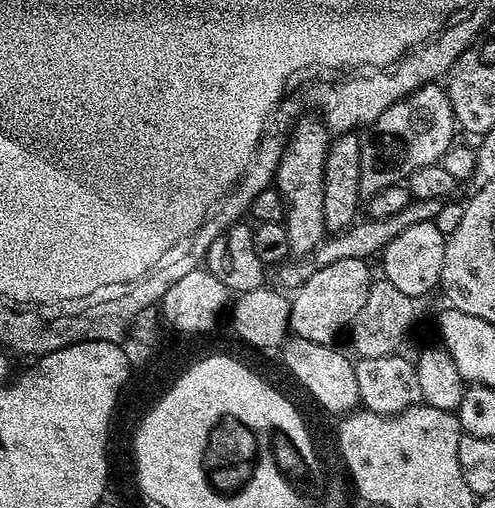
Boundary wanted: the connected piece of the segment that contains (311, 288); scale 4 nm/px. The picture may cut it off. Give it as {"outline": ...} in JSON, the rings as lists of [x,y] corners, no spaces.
{"outline":[[[344,258],[344,262],[332,262],[332,266],[324,266],[316,270],[293,293],[290,300],[290,331],[300,338],[308,338],[308,342],[320,342],[321,344],[334,344],[337,336],[349,329],[351,322],[360,314],[364,307],[364,301],[368,299],[368,290],[372,283],[370,276],[371,265],[364,260],[356,258]]]}

